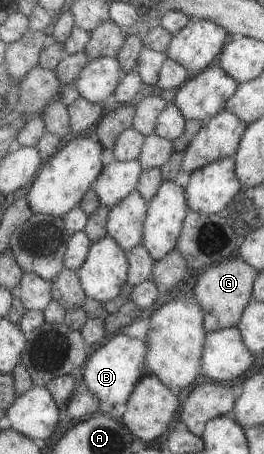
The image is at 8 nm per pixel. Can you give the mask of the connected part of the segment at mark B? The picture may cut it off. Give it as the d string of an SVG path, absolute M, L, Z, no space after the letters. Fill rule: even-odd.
M112 334L105 341L94 348L90 348L89 355L82 365L82 379L87 390L100 403L108 401L111 405L123 403L133 387L145 374L144 357L146 339L128 338L124 334Z

